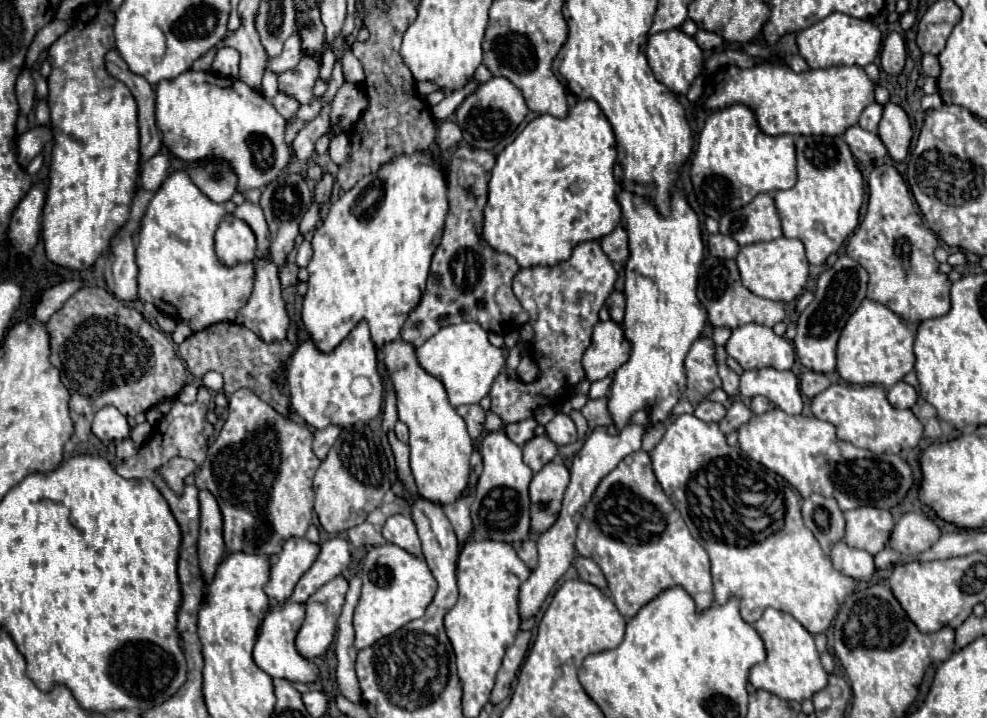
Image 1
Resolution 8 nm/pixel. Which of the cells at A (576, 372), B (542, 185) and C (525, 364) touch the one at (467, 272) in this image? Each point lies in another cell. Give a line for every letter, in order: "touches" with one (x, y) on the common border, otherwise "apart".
A: touches (517, 298)
B: touches (483, 221)
C: apart

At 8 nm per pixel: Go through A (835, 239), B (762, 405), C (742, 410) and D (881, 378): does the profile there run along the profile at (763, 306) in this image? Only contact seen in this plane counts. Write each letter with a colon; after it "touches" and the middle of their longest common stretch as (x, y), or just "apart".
A: apart
B: apart
C: apart
D: apart

